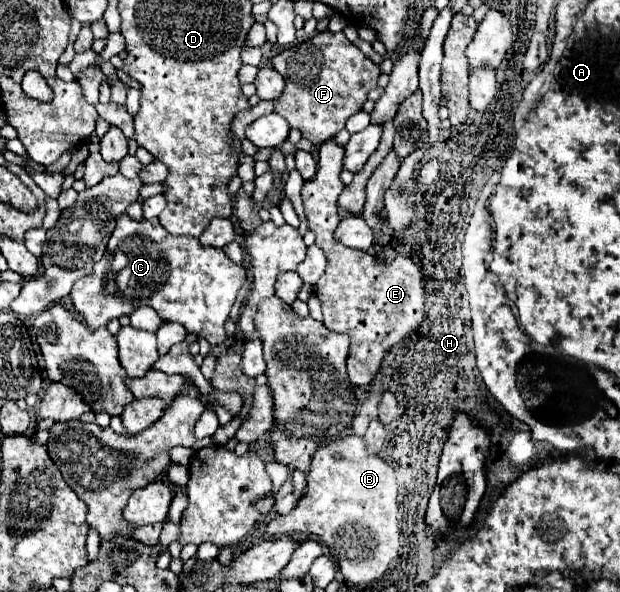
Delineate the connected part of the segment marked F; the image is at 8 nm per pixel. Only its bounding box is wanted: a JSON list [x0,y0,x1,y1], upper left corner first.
[273,32,381,146]

